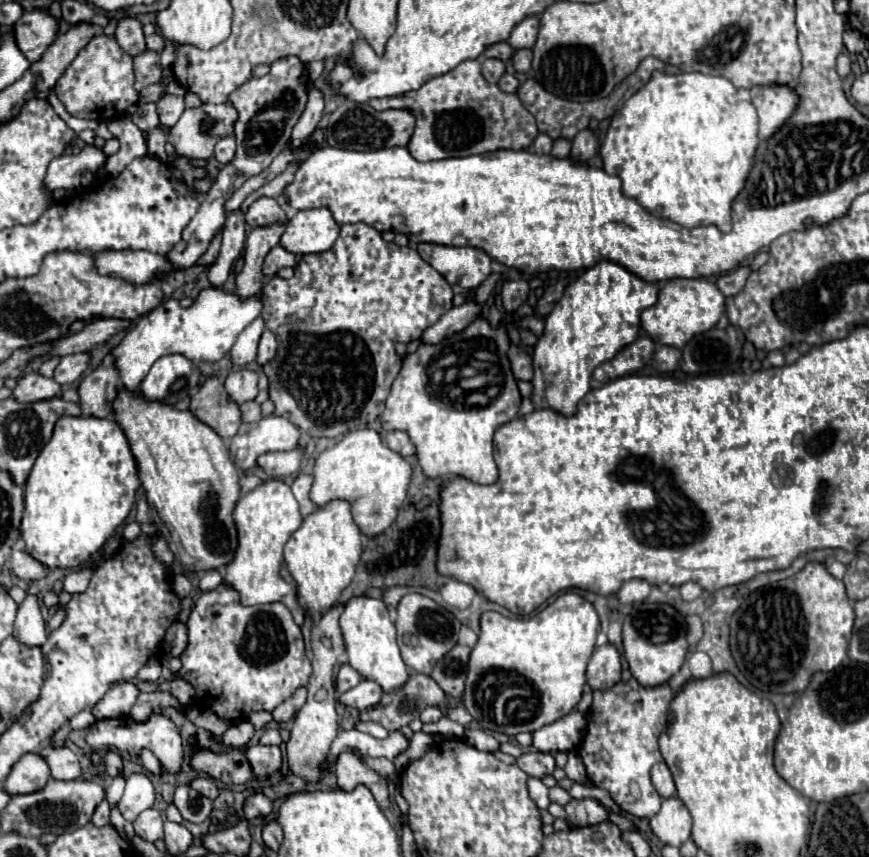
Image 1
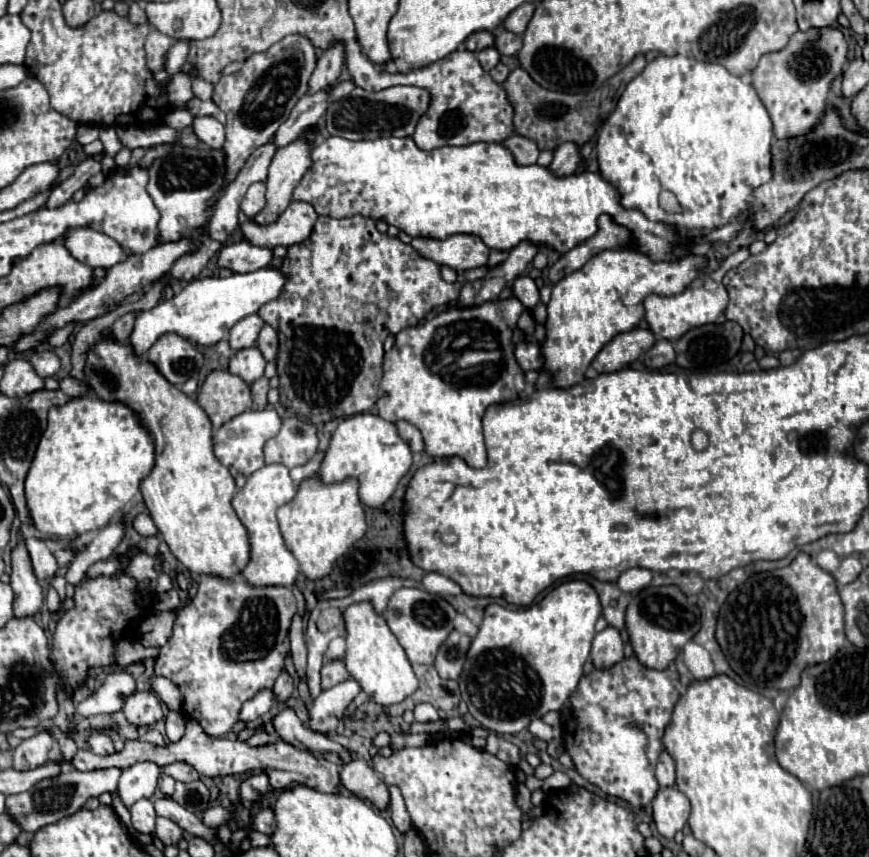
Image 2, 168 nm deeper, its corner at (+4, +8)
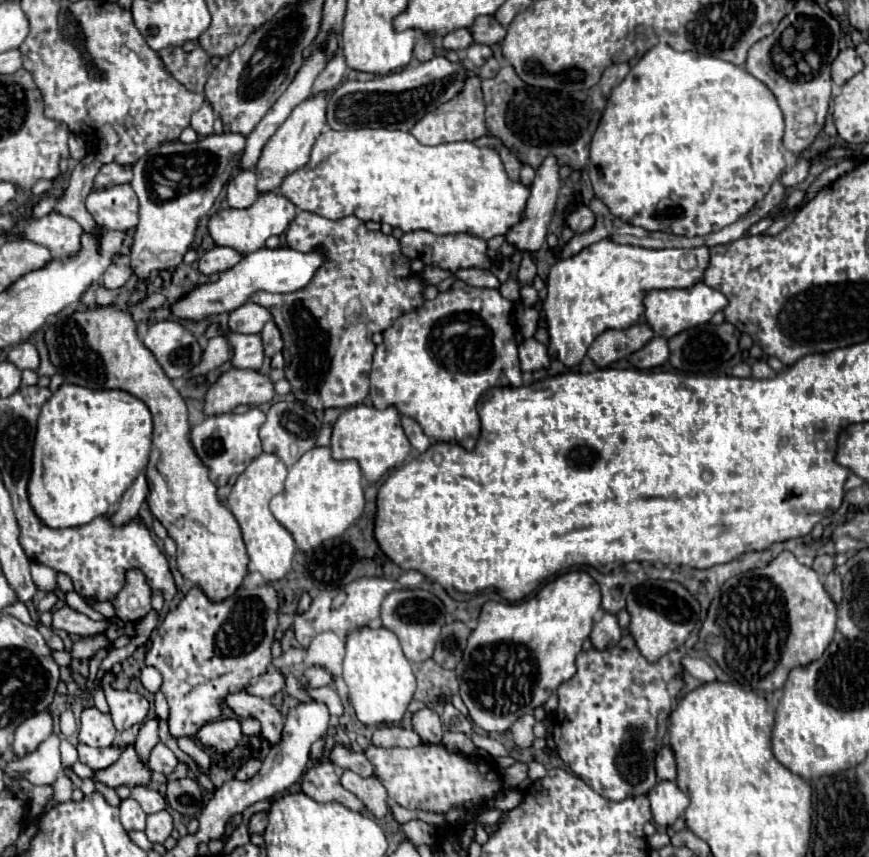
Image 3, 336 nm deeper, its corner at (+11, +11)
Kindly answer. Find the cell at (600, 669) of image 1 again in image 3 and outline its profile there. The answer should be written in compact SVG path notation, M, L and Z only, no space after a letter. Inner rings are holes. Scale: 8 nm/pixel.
M605 614L591 630L589 636L593 648L613 648L621 640L621 628L617 624L617 618L613 614Z

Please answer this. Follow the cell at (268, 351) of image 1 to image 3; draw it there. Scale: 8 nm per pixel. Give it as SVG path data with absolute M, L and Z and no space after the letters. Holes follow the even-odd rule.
M269 320L269 322L265 324L265 328L261 330L261 340L263 340L265 356L269 356L269 358L271 358L273 354L281 352L281 348L283 348L281 334L279 334L279 330L277 330L277 326L275 326L273 320Z

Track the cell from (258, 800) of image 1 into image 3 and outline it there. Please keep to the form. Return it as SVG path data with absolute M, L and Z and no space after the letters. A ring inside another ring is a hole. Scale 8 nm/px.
M249 758L247 762L243 762L243 766L235 774L235 778L237 780L249 780L249 778L253 778L259 772L259 768L261 768L261 760L259 758Z

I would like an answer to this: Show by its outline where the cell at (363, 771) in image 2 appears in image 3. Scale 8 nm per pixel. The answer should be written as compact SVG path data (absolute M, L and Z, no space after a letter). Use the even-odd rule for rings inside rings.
M345 770L341 776L341 784L349 792L353 792L375 818L383 818L387 814L387 790L377 778L363 778L351 770Z

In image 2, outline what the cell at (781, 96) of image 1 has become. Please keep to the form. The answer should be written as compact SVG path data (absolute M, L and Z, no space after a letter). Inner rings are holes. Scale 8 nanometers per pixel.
M810 27L806 31L796 31L784 49L762 55L758 67L752 71L752 85L772 115L776 127L774 135L778 139L806 135L822 121L830 83L842 75L846 51L848 43L838 27Z

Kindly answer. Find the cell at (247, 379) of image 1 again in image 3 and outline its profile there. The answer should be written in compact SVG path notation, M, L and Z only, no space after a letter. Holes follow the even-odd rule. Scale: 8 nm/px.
M229 334L229 342L233 348L231 364L235 368L259 370L263 364L263 344L259 334Z

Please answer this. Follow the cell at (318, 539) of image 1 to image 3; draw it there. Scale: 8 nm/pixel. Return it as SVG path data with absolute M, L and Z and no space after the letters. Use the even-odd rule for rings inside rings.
M313 448L289 468L285 490L271 500L271 512L293 536L297 548L311 552L317 544L341 536L341 532L361 516L363 504L359 464L355 460L337 462L331 458L329 448Z

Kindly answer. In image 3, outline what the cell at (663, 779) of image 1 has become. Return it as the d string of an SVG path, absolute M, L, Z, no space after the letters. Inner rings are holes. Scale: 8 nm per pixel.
M661 746L655 758L657 780L675 780L675 758L669 746Z

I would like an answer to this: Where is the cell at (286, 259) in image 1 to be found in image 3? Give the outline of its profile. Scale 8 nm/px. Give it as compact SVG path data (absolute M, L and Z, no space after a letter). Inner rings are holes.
M215 246L199 258L199 270L209 276L213 272L225 272L241 260L243 260L241 252L237 252L229 246Z

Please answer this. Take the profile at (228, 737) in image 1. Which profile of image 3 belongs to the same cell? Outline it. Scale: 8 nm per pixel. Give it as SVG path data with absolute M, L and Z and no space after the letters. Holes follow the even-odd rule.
M267 672L267 674L259 676L257 682L253 682L253 686L247 688L247 692L251 696L259 696L259 698L273 698L283 688L285 688L283 674L281 672Z

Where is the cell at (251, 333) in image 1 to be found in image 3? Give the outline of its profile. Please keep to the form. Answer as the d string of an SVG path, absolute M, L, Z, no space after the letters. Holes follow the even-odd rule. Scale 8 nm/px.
M247 302L229 314L229 330L239 334L259 334L271 314L253 302Z

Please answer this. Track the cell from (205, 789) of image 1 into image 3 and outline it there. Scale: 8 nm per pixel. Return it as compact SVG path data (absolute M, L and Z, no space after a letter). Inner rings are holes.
M159 742L159 744L153 748L151 758L149 758L147 764L151 764L151 770L153 770L153 772L161 772L161 774L169 776L169 774L177 768L179 758L177 758L165 744Z

